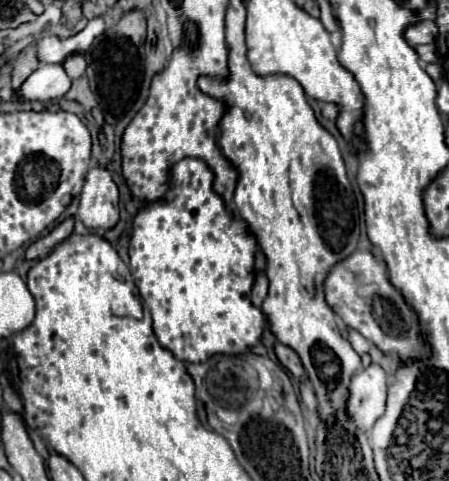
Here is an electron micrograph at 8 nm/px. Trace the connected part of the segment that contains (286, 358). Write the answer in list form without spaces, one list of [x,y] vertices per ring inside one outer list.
[[[277,342],[277,344],[275,344],[275,354],[277,354],[279,362],[281,362],[297,380],[307,380],[307,372],[305,372],[305,368],[303,368],[303,364],[301,364],[301,360],[299,360],[299,356],[297,356],[297,352],[295,352],[293,348],[289,348],[289,346]]]

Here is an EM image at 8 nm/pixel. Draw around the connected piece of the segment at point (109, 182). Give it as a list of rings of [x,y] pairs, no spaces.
[[[103,164],[87,172],[77,214],[89,230],[113,228],[119,222],[119,190]]]

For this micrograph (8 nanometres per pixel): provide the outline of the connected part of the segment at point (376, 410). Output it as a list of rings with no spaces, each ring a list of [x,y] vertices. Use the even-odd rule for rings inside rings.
[[[371,364],[355,372],[349,384],[349,398],[347,398],[347,416],[351,416],[351,424],[355,424],[355,428],[359,428],[361,432],[369,432],[375,420],[379,420],[379,416],[383,416],[385,412],[385,398],[387,398],[387,376],[381,366]]]

